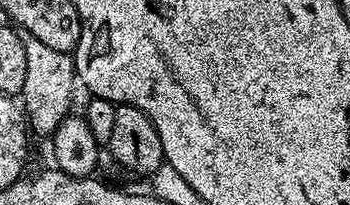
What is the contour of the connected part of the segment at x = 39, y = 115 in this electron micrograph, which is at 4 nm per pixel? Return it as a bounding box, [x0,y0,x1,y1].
[21,31,77,138]

